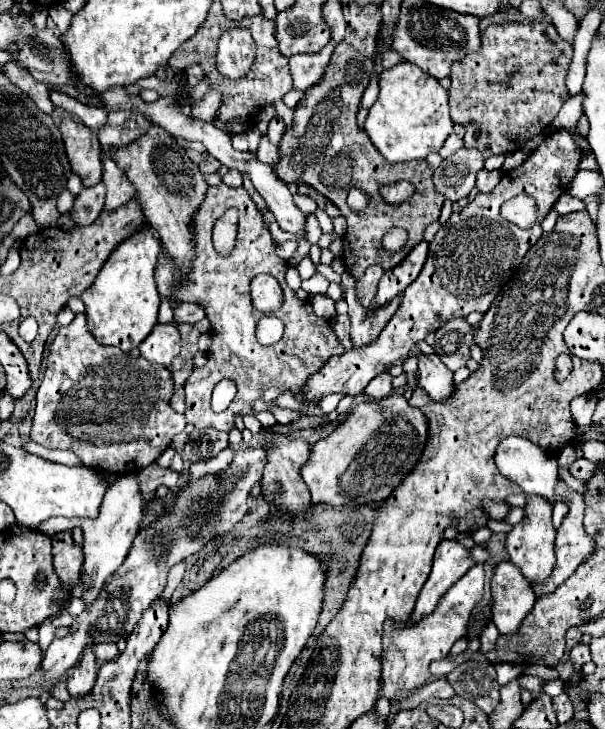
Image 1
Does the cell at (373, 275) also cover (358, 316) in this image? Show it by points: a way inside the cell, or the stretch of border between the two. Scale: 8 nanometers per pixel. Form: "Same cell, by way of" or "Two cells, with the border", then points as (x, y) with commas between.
Two cells, with the border (356, 279), (355, 292), (357, 300), (360, 302), (360, 305), (363, 306), (363, 308), (368, 307)

